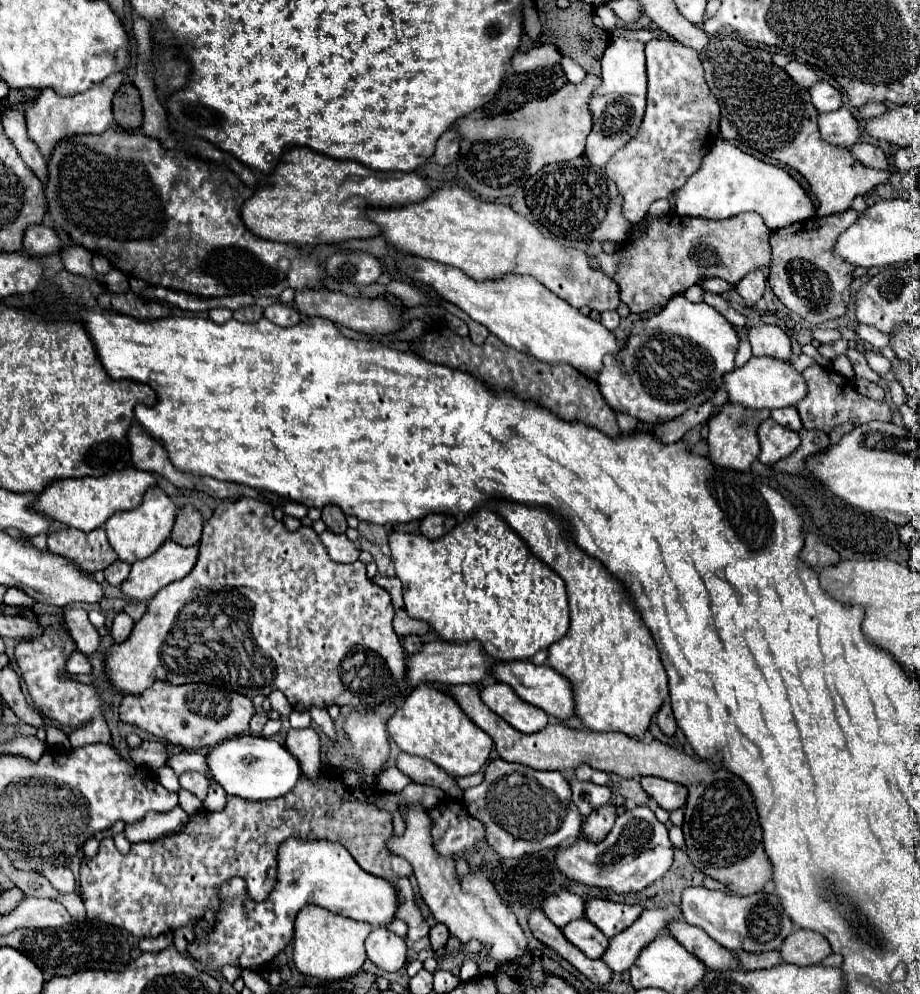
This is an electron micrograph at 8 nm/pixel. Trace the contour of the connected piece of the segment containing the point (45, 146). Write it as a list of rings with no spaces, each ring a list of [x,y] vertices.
[[[116,72],[108,76],[104,82],[98,84],[98,88],[90,88],[86,92],[74,94],[74,96],[60,96],[56,90],[42,90],[40,96],[32,102],[32,106],[26,108],[26,122],[28,122],[28,136],[38,144],[40,152],[44,156],[50,156],[52,148],[58,140],[72,136],[72,134],[100,134],[106,128],[110,128],[112,122],[112,98],[114,92],[124,82],[126,72]]]

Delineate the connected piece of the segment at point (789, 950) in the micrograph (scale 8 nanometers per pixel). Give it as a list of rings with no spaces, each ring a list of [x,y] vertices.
[[[800,928],[784,940],[784,944],[780,946],[780,954],[784,962],[810,966],[810,964],[820,964],[820,960],[832,954],[832,950],[830,950],[828,940],[822,934]]]

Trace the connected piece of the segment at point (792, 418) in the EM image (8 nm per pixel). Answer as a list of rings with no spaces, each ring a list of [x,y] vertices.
[[[788,406],[788,408],[778,408],[778,410],[772,410],[772,418],[780,424],[780,426],[786,426],[794,432],[798,432],[802,428],[802,422],[800,422],[800,416],[796,412],[796,408]]]

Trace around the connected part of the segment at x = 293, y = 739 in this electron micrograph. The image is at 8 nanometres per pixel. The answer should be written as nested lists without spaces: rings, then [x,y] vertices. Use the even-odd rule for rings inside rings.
[[[290,728],[284,740],[284,746],[290,754],[294,754],[300,760],[302,772],[308,780],[316,780],[320,776],[320,736],[314,728]]]

